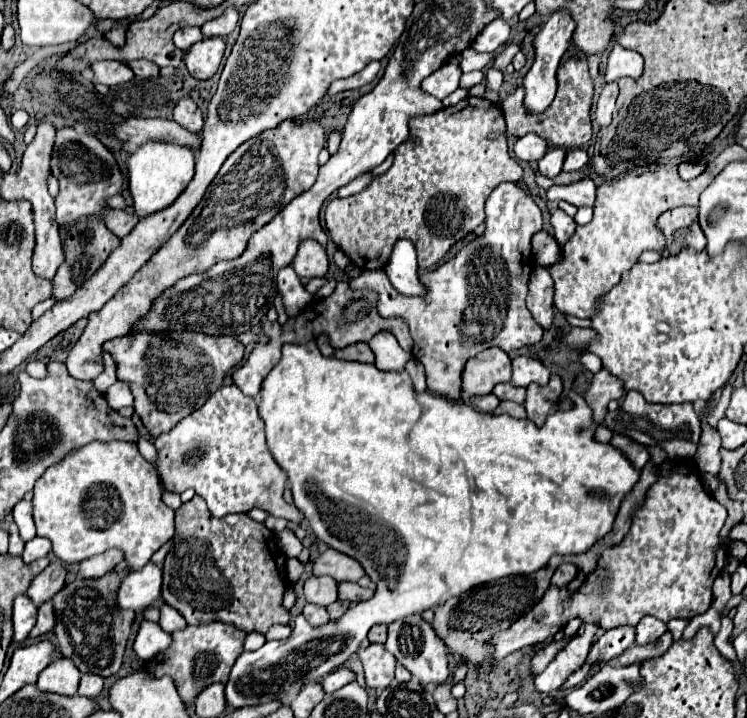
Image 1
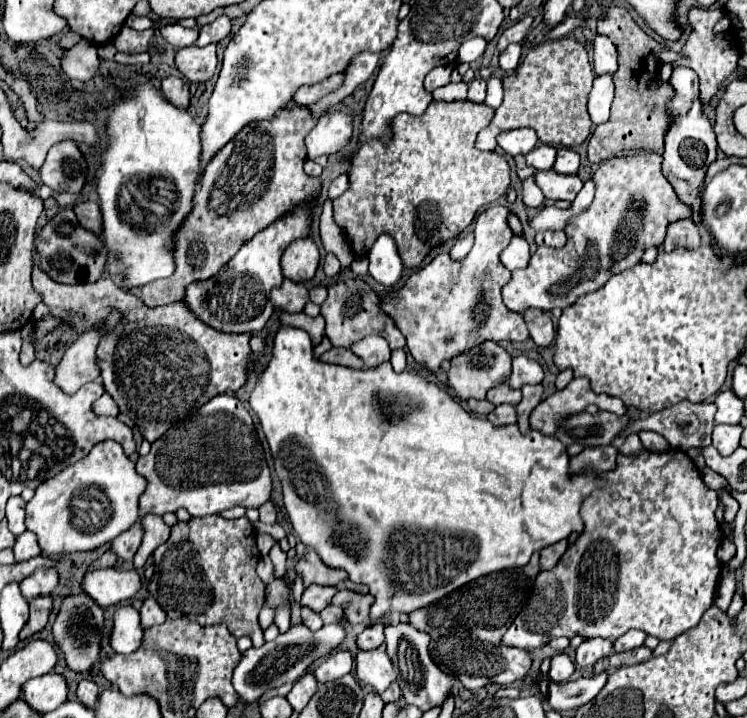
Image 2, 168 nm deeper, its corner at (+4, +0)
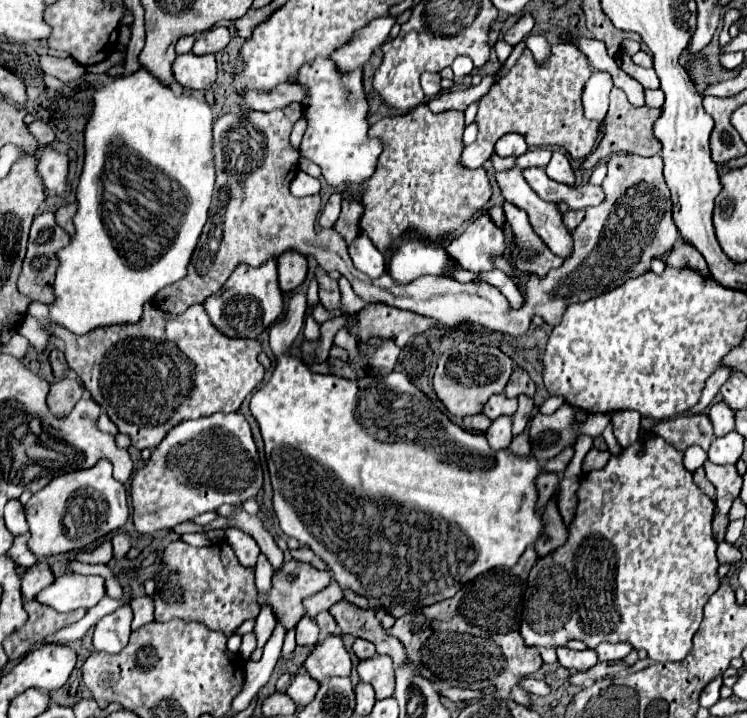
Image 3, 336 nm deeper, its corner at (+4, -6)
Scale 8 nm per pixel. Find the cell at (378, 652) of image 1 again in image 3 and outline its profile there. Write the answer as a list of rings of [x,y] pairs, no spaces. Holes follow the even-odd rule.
[[[379,654],[369,660],[361,660],[357,666],[361,682],[373,686],[377,700],[393,696],[393,690],[395,690],[393,670],[395,670],[393,660],[389,656],[379,656]]]

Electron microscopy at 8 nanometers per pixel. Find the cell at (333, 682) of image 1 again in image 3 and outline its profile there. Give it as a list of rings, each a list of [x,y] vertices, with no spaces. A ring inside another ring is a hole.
[[[329,636],[313,648],[305,660],[305,668],[317,682],[323,682],[331,676],[349,676],[351,656],[339,636]]]

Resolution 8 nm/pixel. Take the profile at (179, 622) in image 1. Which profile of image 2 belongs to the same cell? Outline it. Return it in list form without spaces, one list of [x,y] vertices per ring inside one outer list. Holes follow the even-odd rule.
[[[145,598],[143,600],[143,606],[139,610],[139,616],[141,616],[141,626],[147,628],[147,626],[153,626],[153,624],[161,624],[167,616],[163,614],[163,608],[155,602],[155,598]]]

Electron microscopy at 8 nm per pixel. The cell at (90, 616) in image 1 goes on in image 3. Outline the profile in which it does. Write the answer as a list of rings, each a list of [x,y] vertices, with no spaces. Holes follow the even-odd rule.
[[[115,534],[111,544],[113,544],[113,558],[121,560],[121,558],[125,558],[127,550],[131,548],[131,538],[127,534]]]

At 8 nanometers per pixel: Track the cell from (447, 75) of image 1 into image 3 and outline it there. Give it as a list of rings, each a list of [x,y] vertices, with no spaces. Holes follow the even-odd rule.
[[[423,74],[421,88],[427,98],[435,98],[441,92],[441,76],[439,74]]]

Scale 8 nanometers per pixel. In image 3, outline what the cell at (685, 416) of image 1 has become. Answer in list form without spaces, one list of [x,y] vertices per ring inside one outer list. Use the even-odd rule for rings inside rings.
[[[567,402],[549,416],[539,412],[531,420],[529,428],[533,442],[531,454],[539,456],[539,460],[549,460],[565,448],[573,448],[577,438],[583,434],[591,438],[601,436],[607,424],[609,414],[589,414],[585,422],[579,422],[575,418],[575,408]]]

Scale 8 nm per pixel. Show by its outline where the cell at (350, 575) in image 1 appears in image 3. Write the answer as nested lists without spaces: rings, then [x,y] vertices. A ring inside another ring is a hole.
[[[289,560],[273,576],[273,590],[269,596],[259,594],[259,602],[269,602],[273,614],[289,630],[305,615],[303,598],[313,596],[331,584],[327,570],[317,570],[315,566],[299,560]]]

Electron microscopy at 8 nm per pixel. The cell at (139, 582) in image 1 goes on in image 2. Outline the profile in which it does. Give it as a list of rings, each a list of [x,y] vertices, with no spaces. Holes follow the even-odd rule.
[[[99,568],[87,572],[79,584],[77,592],[87,594],[91,600],[99,602],[99,606],[113,606],[123,600],[133,598],[141,588],[141,576],[137,570],[115,570],[115,568]]]

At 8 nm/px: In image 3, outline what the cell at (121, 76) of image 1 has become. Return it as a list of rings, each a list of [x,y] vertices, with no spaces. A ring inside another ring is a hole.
[[[41,56],[41,68],[45,74],[51,74],[51,76],[59,78],[61,82],[73,82],[85,74],[85,68],[71,56],[67,56],[67,58]]]

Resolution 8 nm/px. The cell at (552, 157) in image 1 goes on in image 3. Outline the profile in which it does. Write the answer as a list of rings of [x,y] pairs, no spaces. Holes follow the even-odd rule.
[[[533,148],[533,150],[527,150],[523,156],[517,158],[517,166],[519,168],[545,168],[551,160],[551,150],[547,148]]]

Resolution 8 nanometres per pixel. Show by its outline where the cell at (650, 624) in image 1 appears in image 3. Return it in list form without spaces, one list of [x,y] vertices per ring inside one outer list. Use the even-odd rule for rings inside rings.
[[[607,642],[607,644],[599,644],[595,650],[601,662],[617,662],[623,660],[633,650],[633,646],[629,642],[617,642],[617,644]]]

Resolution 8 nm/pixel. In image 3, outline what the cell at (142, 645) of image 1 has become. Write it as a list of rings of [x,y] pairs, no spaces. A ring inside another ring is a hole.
[[[121,606],[115,612],[103,616],[95,624],[93,646],[107,654],[119,654],[129,644],[131,620],[133,620],[133,612],[129,606]]]

